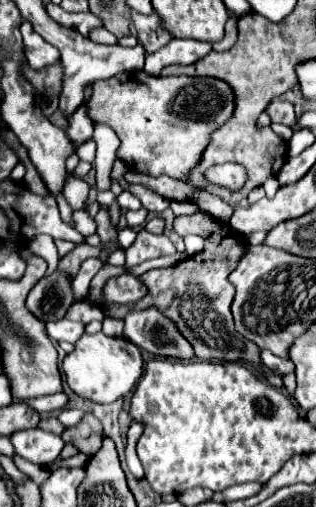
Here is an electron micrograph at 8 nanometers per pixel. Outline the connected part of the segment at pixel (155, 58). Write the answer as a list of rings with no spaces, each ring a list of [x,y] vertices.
[[[174,38],[168,46],[164,46],[158,52],[146,56],[144,72],[152,74],[152,76],[158,76],[160,70],[168,64],[194,64],[196,60],[204,58],[210,50],[212,50],[210,42]]]

